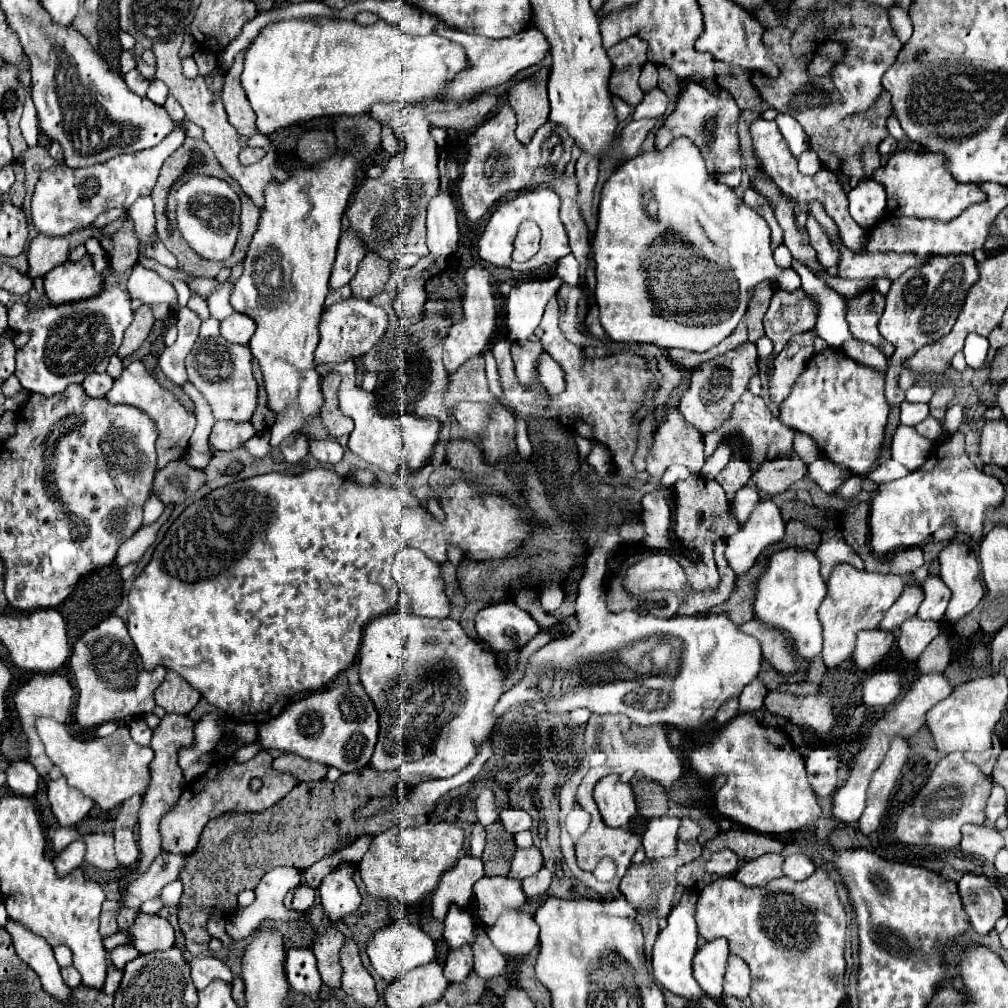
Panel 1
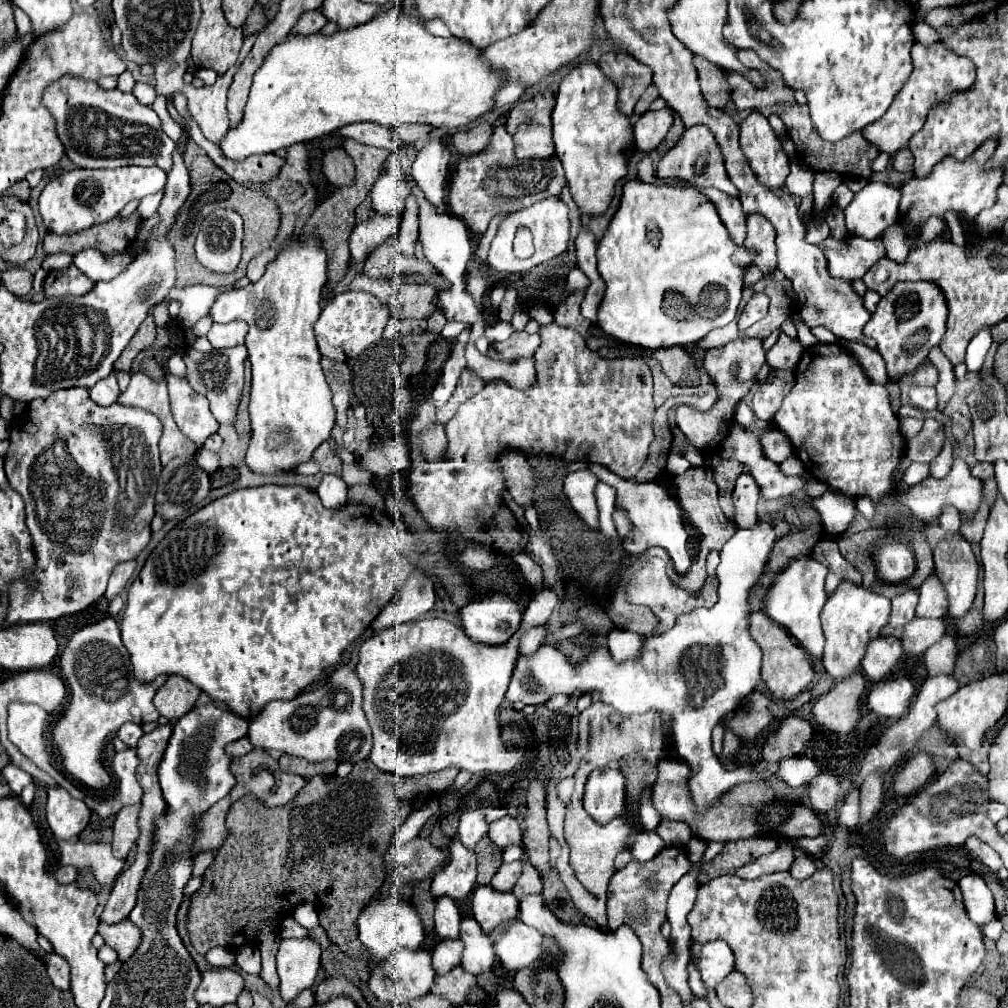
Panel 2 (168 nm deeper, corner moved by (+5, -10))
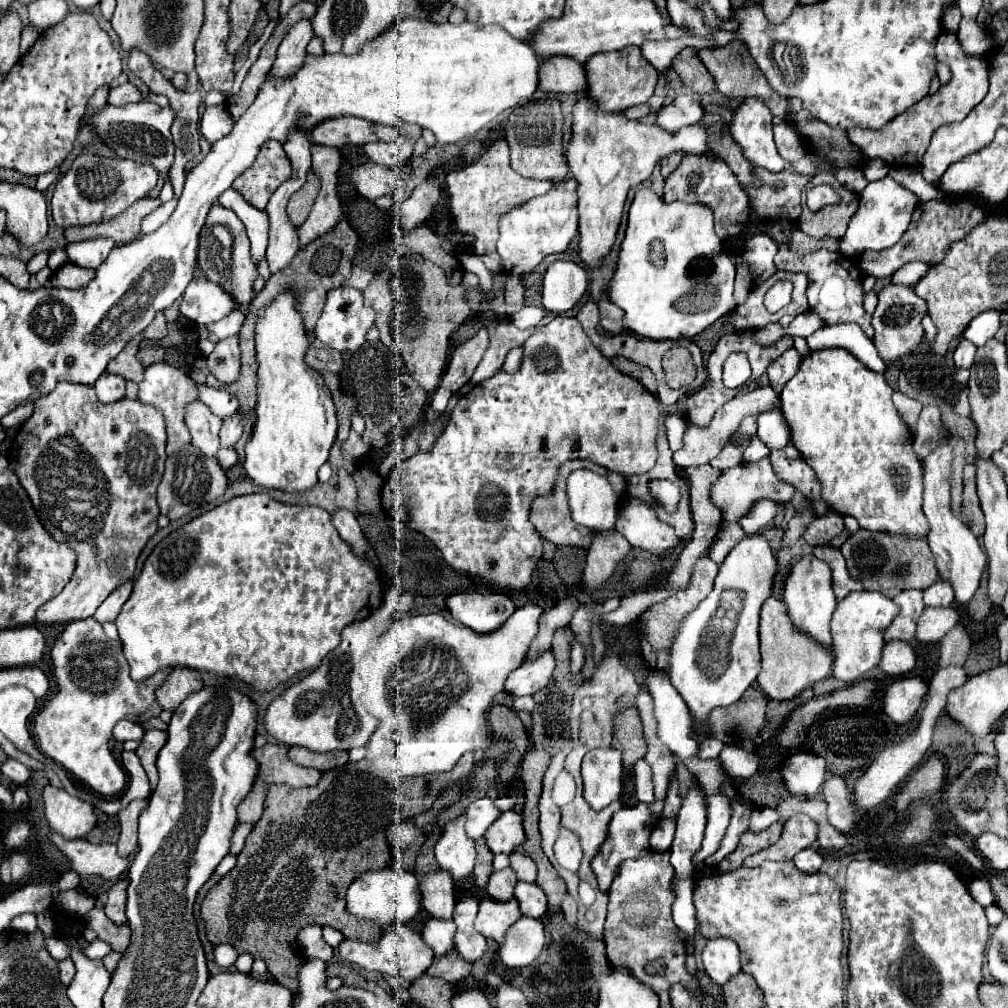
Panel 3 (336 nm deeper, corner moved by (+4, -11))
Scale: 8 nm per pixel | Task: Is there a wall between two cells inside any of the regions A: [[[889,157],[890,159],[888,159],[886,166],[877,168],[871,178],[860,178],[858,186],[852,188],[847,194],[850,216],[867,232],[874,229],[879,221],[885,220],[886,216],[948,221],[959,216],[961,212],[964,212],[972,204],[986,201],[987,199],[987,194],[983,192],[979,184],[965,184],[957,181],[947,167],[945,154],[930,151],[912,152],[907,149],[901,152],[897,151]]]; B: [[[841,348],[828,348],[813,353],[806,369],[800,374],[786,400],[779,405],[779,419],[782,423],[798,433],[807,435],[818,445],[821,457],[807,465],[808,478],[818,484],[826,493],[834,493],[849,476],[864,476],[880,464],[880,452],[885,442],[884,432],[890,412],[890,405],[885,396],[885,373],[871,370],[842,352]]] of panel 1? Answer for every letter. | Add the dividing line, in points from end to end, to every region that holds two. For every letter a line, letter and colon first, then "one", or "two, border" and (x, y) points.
A: two, border (871, 178), (876, 179), (885, 189), (886, 215)
B: two, border (822, 456), (845, 467), (852, 474)

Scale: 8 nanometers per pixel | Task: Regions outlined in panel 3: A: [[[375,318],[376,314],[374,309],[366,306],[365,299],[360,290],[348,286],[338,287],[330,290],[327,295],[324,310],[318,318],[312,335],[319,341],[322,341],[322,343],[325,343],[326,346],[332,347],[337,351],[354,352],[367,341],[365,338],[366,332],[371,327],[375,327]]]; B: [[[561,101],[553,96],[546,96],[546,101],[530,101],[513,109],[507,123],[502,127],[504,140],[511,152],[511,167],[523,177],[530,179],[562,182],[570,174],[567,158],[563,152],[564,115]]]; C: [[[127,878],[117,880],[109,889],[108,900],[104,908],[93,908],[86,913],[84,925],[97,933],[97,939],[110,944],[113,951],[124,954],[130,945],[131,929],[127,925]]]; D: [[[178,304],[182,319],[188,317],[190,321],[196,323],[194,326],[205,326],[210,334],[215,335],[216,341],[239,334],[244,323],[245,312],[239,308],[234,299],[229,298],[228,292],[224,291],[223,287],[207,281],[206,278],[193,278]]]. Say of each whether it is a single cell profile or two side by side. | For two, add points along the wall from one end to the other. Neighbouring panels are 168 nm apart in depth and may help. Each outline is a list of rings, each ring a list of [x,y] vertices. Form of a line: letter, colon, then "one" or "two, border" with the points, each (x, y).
A: one
B: one
C: two, border (103, 908), (105, 914), (114, 922), (126, 924)
D: two, border (239, 309), (234, 309), (214, 322), (204, 325)

